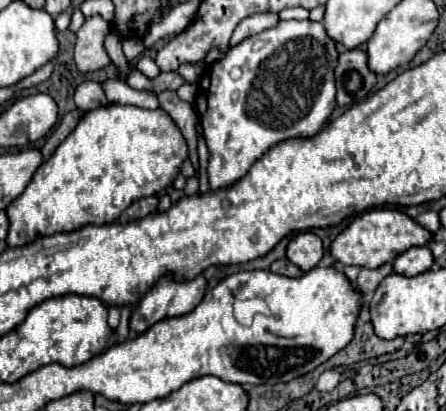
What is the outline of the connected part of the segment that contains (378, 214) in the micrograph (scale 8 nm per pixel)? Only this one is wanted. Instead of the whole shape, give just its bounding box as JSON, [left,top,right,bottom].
[330,209,430,269]

